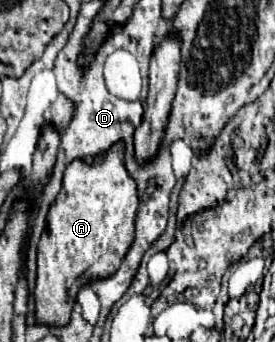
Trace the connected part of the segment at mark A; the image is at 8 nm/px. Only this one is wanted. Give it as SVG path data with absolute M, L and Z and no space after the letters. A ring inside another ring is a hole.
M115 144L95 162L75 160L67 166L63 188L49 210L47 230L37 248L37 286L33 292L37 324L67 324L79 290L119 270L135 238L137 206L135 182L123 166L123 144Z

